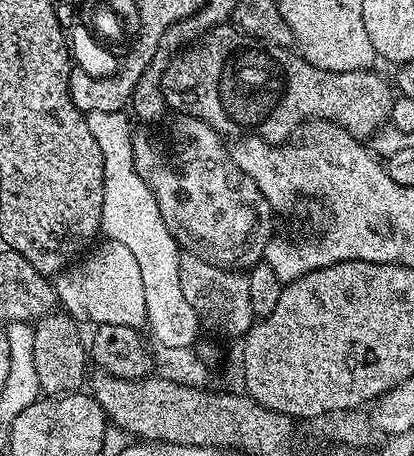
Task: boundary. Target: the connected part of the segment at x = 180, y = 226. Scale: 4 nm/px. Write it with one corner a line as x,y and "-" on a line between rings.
193,114
171,120
162,131
154,135
138,130
133,136
133,156
135,173
139,173
139,177
143,177
151,189
159,205
163,225
167,225
171,237
182,252
226,269
248,269
262,262
265,246
274,230
269,220
271,208
255,181
251,181
251,177
245,175
239,165
235,165
229,156
226,140
215,129
211,129
211,125

